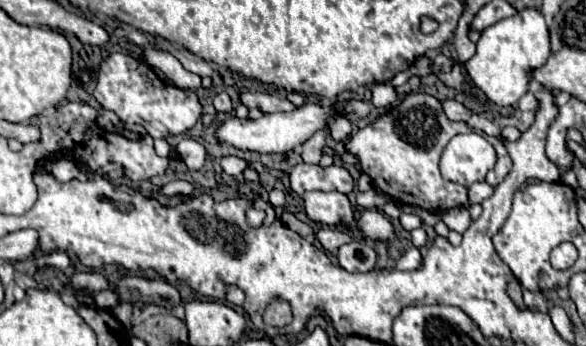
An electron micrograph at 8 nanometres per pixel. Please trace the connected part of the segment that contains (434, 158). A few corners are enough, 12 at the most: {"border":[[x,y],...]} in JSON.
{"border":[[409,93],[345,141],[361,173],[399,203],[469,205],[439,157],[463,121]]}

